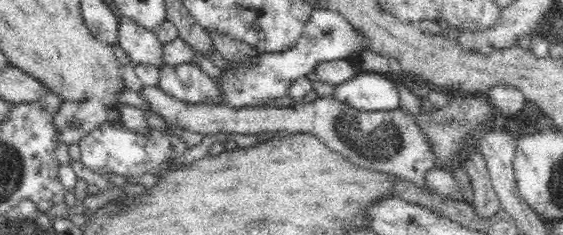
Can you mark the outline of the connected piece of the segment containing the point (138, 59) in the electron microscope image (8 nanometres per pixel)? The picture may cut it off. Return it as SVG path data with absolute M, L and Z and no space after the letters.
M126 16L118 18L117 43L135 65L149 64L159 69L166 65L162 59L163 43L153 31L138 26Z

